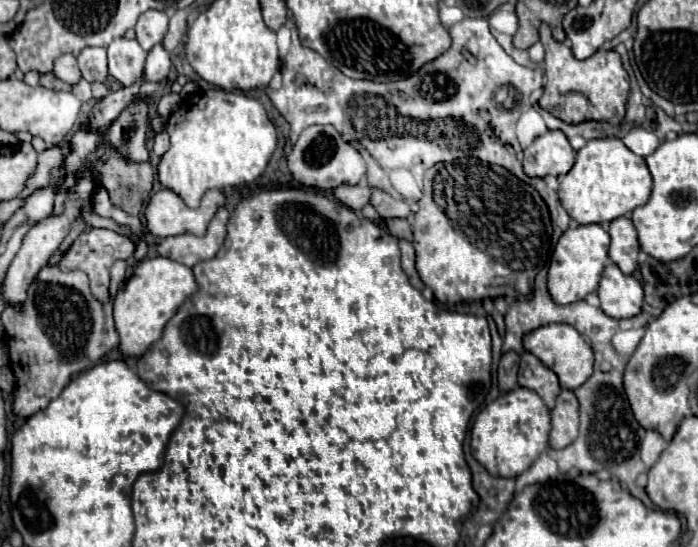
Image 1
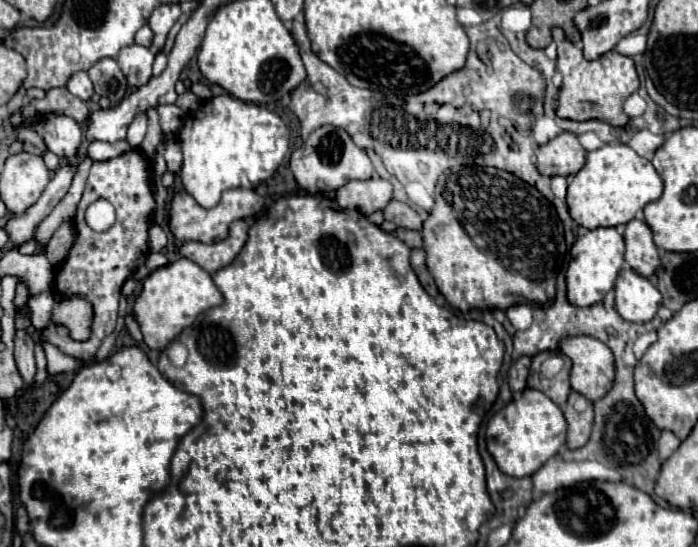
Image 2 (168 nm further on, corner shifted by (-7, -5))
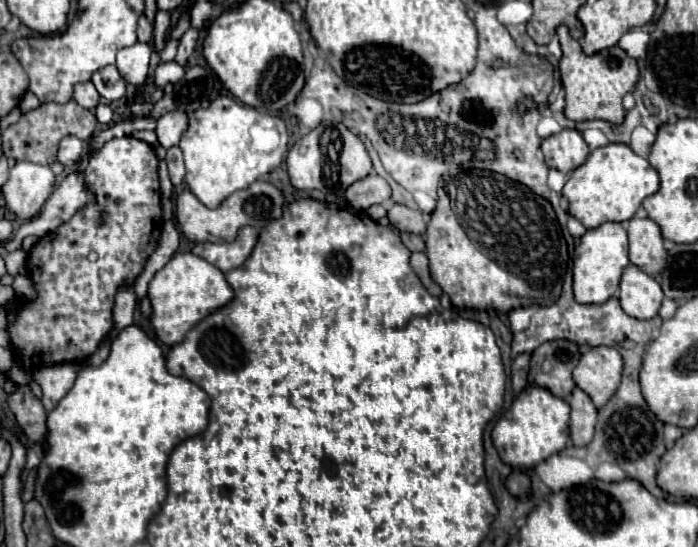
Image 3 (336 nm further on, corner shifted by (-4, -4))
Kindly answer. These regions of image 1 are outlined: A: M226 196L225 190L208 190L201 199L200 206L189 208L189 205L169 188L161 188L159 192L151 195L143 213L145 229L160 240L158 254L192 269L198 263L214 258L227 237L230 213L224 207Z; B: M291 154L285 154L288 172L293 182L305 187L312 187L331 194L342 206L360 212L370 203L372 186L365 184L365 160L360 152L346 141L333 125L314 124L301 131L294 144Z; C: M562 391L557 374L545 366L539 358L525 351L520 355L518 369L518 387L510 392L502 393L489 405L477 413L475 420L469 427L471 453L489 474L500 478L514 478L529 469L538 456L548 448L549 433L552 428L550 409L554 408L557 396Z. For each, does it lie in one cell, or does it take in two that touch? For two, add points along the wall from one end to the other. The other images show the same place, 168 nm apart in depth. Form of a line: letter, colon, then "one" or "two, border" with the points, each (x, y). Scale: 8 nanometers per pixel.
A: two, border (223, 207), (214, 214), (203, 235), (185, 232), (177, 235), (168, 235), (160, 240)
B: two, border (362, 182), (341, 183), (331, 193)
C: two, border (518, 386), (532, 389), (549, 409)

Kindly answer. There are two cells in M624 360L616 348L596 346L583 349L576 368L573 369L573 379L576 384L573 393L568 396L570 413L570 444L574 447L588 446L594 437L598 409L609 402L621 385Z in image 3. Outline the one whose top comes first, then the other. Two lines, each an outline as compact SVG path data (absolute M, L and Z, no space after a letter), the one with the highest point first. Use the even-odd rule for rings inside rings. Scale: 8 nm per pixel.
M590 347L583 349L573 379L576 387L591 397L596 409L601 409L621 385L623 369L623 357L616 348Z
M575 387L567 399L570 413L570 444L574 447L588 446L594 437L598 409L594 406L591 397Z

